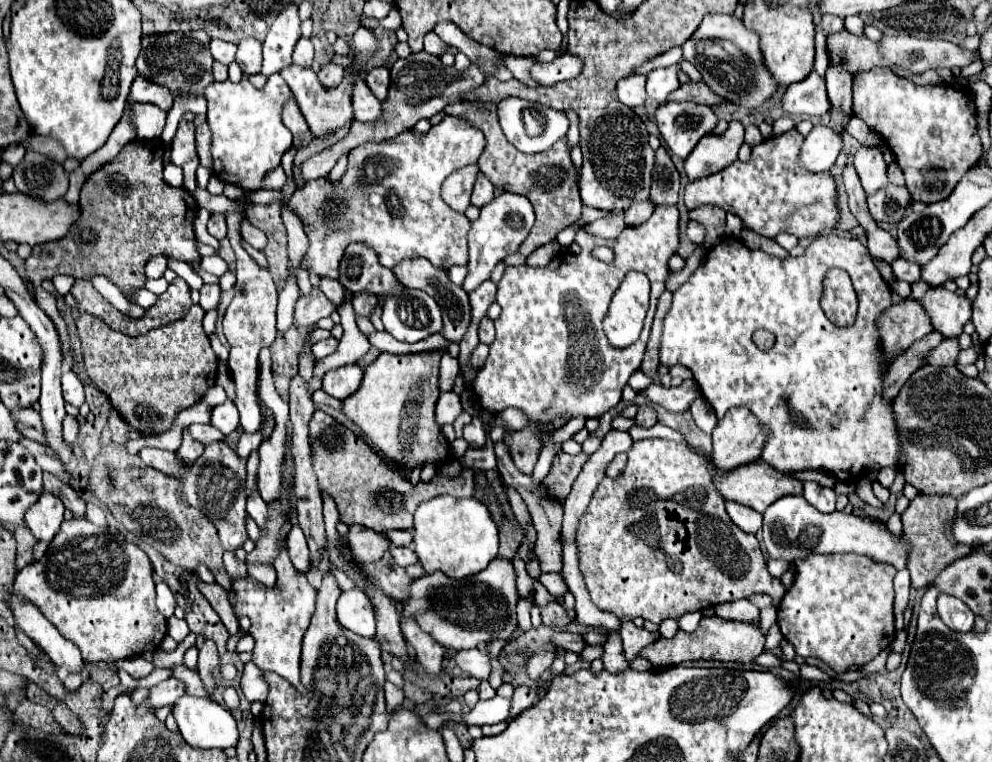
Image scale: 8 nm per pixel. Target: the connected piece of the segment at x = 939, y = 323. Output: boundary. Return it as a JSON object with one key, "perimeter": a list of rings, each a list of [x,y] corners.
{"perimeter":[[[932,287],[920,303],[932,317],[932,325],[944,337],[956,337],[963,332],[964,325],[971,320],[972,302],[964,295],[948,293],[942,287]]]}

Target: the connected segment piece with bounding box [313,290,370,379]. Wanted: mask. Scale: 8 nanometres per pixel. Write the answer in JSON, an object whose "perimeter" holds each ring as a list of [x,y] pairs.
{"perimeter":[[[347,290],[346,303],[338,309],[340,313],[340,323],[344,327],[344,335],[340,339],[340,345],[338,349],[334,351],[334,355],[330,357],[324,357],[322,361],[316,363],[314,367],[313,375],[320,379],[332,369],[332,367],[342,367],[346,363],[356,363],[360,357],[364,357],[370,349],[370,343],[368,339],[360,333],[356,321],[354,321],[354,309],[352,306],[352,293]]]}

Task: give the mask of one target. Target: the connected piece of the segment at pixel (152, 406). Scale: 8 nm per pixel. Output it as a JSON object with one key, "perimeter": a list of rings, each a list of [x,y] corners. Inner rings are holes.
{"perimeter":[[[192,305],[186,317],[178,321],[142,337],[126,337],[80,311],[76,327],[88,377],[110,397],[114,409],[132,427],[142,427],[142,435],[168,431],[176,415],[200,401],[206,389],[214,385],[218,359],[202,329],[202,317],[202,307]]]}

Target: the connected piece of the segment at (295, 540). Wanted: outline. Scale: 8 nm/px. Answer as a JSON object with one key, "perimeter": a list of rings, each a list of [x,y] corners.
{"perimeter":[[[294,523],[290,533],[288,533],[286,549],[288,549],[288,555],[292,559],[292,565],[298,571],[308,571],[310,569],[310,553],[308,553],[306,537],[304,537],[304,531],[302,531],[302,527],[298,523]]]}

